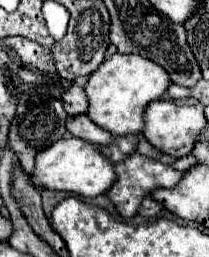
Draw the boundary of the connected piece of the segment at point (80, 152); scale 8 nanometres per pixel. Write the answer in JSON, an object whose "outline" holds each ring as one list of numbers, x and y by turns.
{"outline":[[69,137,69,139,61,139,53,143,49,149,43,149,37,155,35,173,31,181,37,187,45,187,53,191,69,191,69,193,91,199,91,197,107,193,117,181,117,173,113,163,93,143,87,143,77,137]]}

